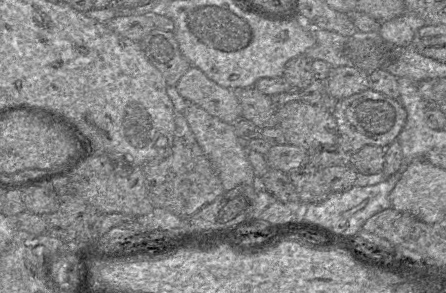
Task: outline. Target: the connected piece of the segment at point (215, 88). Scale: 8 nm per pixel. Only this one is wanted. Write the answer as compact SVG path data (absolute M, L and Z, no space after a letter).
M191 66L175 86L178 93L213 117L233 124L242 118L237 91L224 88Z

